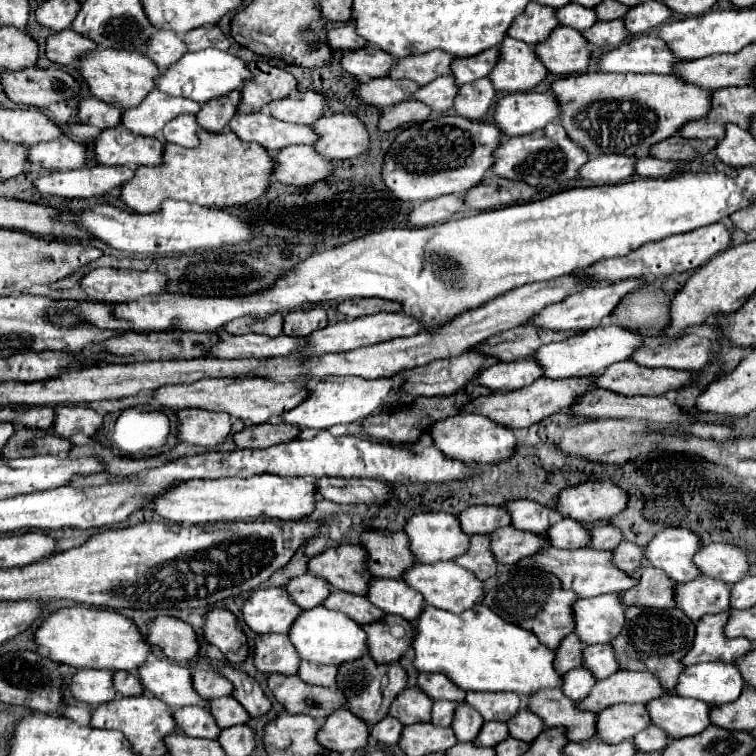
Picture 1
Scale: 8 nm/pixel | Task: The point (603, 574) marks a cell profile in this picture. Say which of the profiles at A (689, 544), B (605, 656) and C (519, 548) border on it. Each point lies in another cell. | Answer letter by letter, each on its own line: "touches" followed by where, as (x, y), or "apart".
A: apart
B: apart
C: touches (539, 551)

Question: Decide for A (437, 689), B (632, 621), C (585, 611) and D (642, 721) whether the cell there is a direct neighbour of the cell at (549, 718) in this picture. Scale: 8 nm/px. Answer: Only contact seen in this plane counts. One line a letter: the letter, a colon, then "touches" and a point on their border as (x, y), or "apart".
A: apart
B: apart
C: apart
D: touches (596, 725)

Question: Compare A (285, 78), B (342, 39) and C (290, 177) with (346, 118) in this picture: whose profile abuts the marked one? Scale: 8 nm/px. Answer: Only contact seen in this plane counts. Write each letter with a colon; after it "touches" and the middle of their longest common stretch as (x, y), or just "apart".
A: apart
B: apart
C: touches (321, 154)

